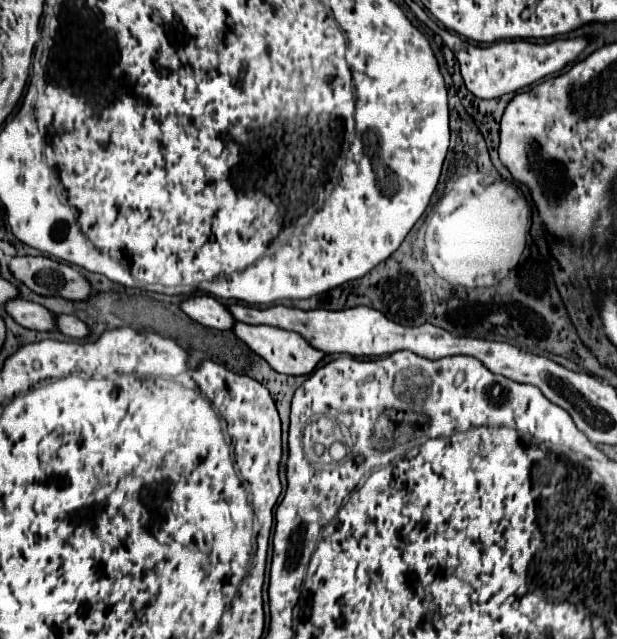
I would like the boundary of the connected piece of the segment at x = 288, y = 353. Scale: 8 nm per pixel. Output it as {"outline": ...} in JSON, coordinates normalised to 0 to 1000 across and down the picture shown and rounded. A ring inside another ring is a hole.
{"outline":[[[384,504],[378,520],[410,548],[417,551],[423,560],[429,560],[436,567],[436,573],[455,585],[468,585],[468,588],[494,588],[504,585],[511,579],[511,573],[524,563],[524,551],[511,548],[498,532],[491,532],[488,523],[481,520],[468,520],[459,513],[442,513],[442,510],[407,510],[407,507],[394,507]]]}

